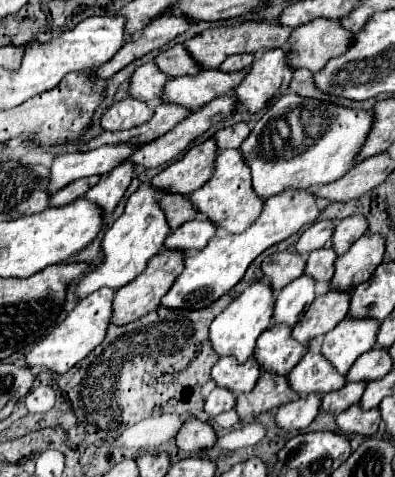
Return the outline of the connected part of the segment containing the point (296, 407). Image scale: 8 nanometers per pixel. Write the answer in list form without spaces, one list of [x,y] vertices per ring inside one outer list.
[[[308,394],[298,398],[296,402],[288,402],[276,412],[276,426],[288,432],[304,430],[318,414],[320,394]]]

